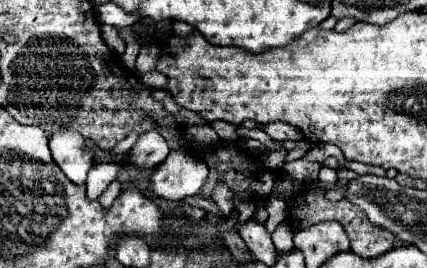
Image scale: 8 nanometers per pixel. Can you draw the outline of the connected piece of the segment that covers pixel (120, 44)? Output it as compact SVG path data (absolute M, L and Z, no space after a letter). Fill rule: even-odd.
M103 25L103 27L101 27L101 33L103 33L103 39L105 39L105 43L109 45L111 51L115 51L117 55L121 55L121 53L125 51L125 41L123 41L123 37L119 35L119 29L117 29L117 27L113 27L113 25Z

